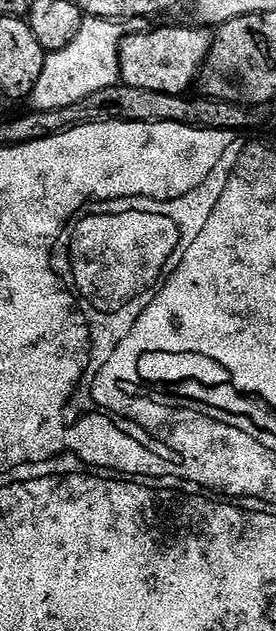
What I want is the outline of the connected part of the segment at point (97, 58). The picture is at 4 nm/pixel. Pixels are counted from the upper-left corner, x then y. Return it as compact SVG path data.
M85 17L70 46L45 56L42 74L28 98L29 106L36 110L61 110L96 91L119 84L122 41L129 33L147 33L151 27L151 20L146 17L125 22Z

